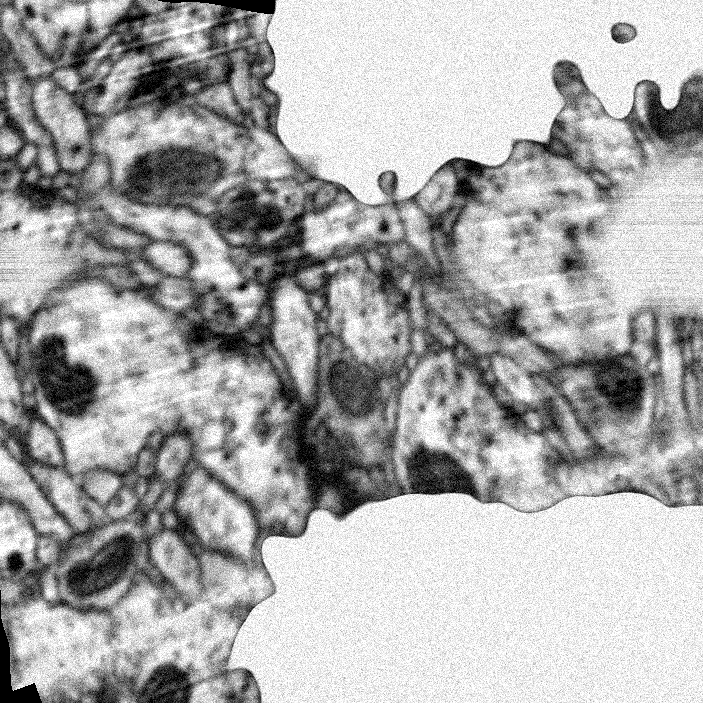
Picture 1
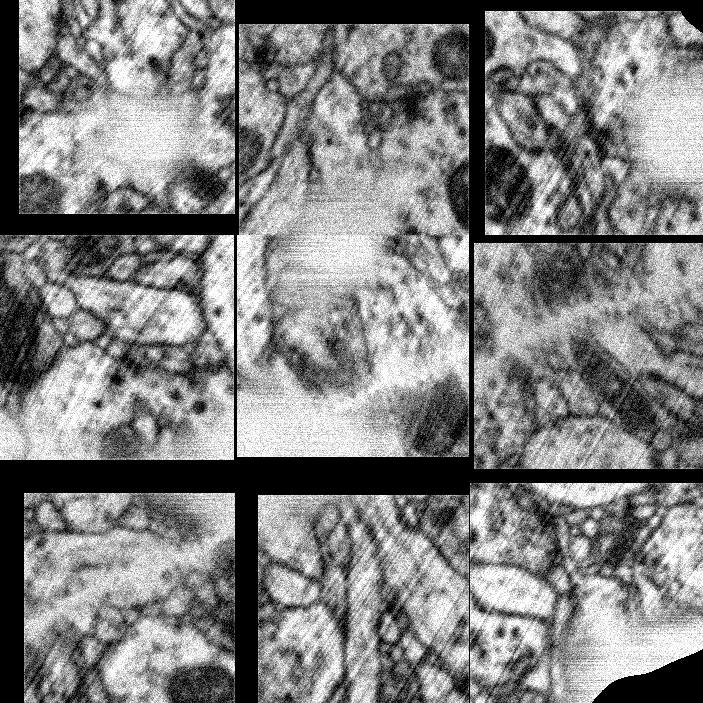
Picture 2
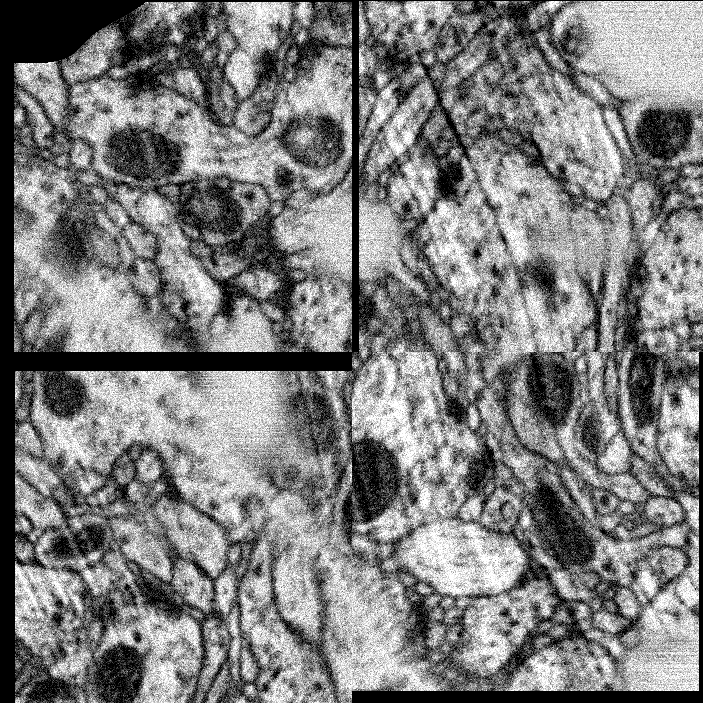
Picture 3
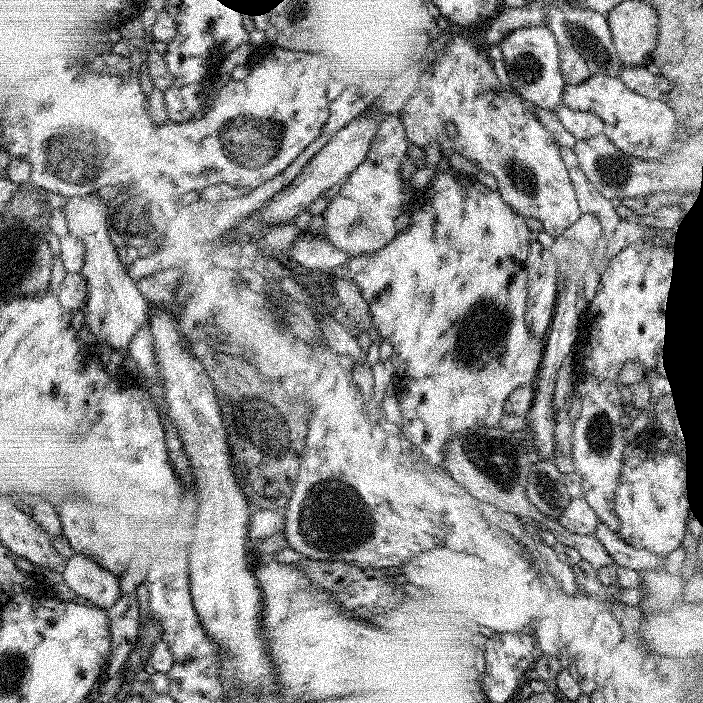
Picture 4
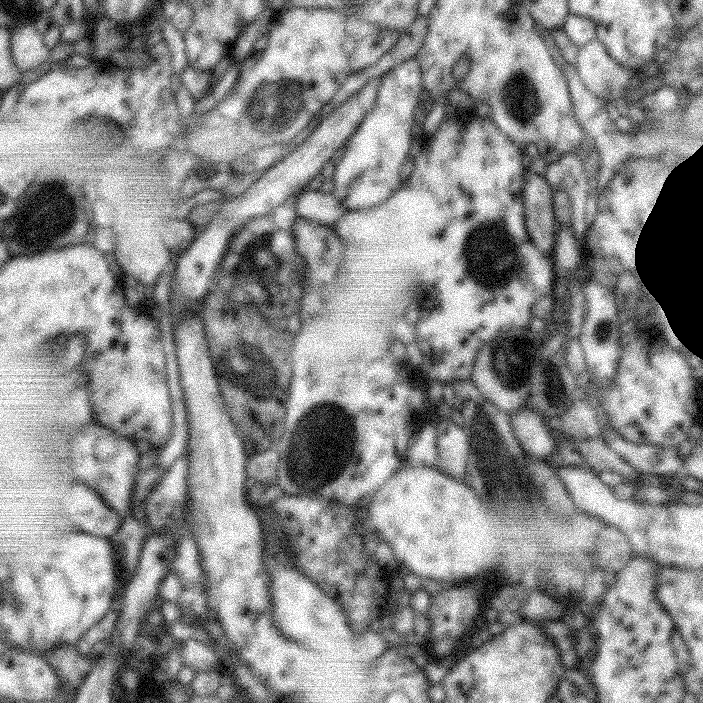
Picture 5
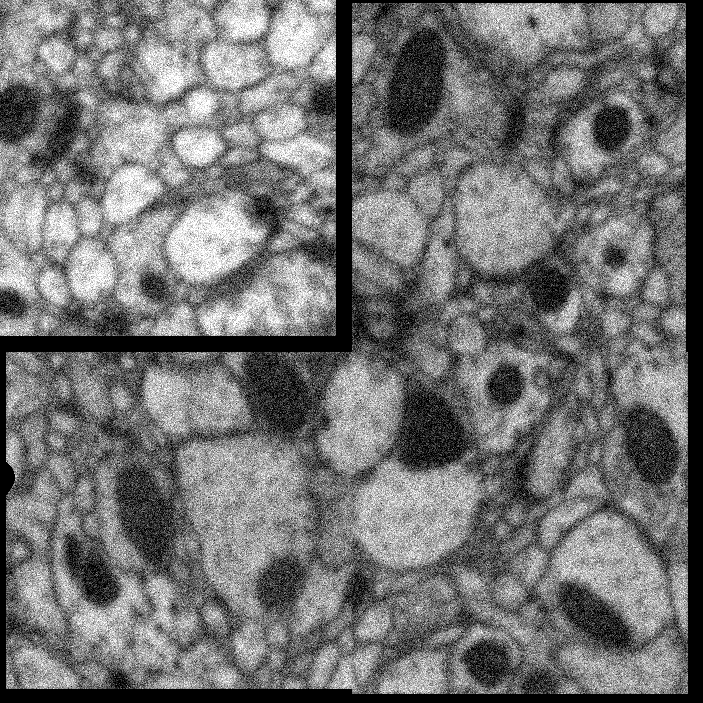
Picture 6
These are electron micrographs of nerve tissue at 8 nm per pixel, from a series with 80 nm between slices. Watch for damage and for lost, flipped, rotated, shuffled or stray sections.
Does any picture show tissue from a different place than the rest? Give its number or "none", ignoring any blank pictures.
6

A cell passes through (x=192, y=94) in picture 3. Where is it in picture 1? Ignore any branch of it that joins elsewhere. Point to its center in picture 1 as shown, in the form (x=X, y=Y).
(x=219, y=97)

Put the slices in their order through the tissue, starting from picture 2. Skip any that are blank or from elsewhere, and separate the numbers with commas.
2, 5, 4, 3, 1

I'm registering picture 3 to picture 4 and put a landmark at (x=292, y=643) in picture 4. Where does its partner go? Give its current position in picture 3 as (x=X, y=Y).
(x=351, y=657)

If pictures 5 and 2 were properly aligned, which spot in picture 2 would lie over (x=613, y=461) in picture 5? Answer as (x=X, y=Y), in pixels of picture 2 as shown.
(x=701, y=337)

